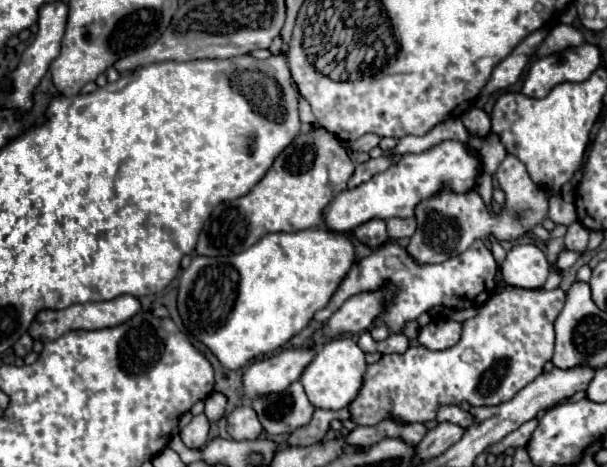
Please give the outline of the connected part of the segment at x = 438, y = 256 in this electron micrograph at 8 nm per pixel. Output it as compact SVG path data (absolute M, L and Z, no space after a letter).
M507 154L495 174L498 186L506 194L502 214L490 214L476 190L470 190L466 194L452 194L450 190L442 190L428 202L420 202L420 206L416 208L418 228L408 244L408 252L418 262L444 262L460 254L460 250L466 250L476 238L494 236L496 240L516 240L528 234L534 224L542 224L548 218L546 192L530 180L524 164L516 156Z

